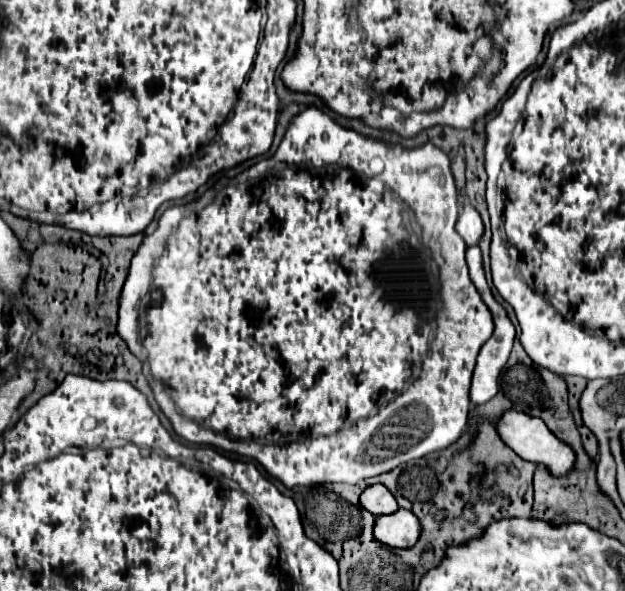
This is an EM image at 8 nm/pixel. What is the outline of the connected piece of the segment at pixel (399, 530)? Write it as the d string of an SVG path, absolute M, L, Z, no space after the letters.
M397 509L391 515L381 515L375 521L375 531L373 535L377 541L389 545L389 547L399 547L399 549L409 549L417 543L421 537L421 521L407 509Z

